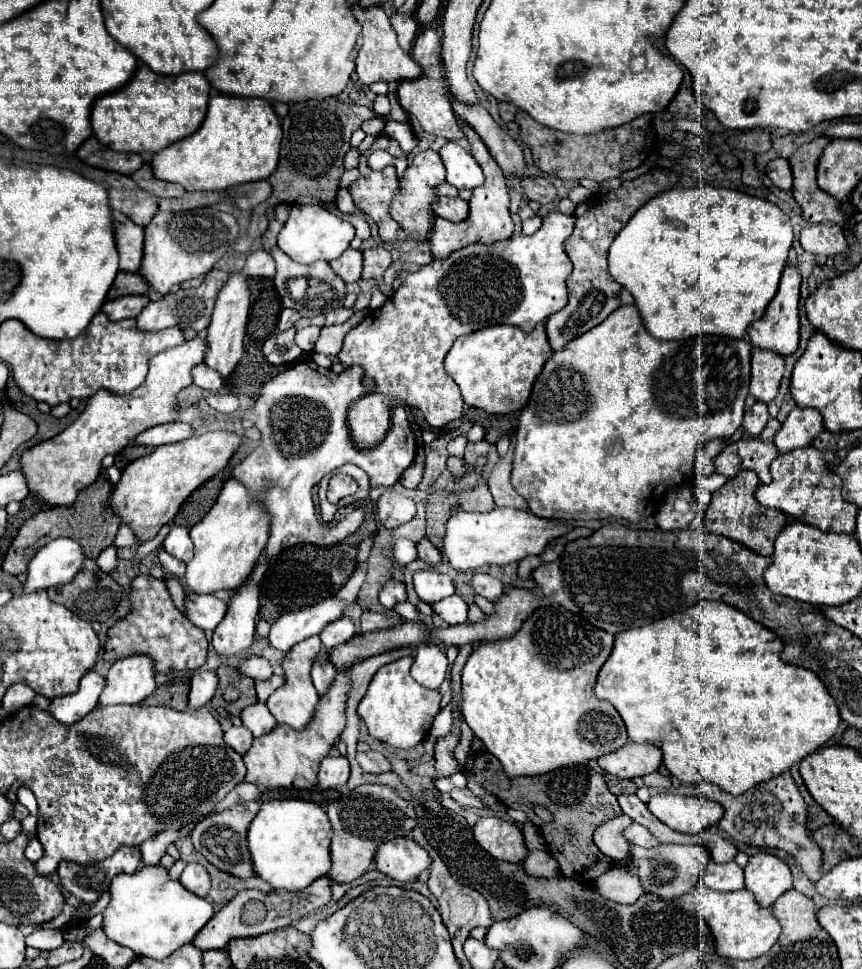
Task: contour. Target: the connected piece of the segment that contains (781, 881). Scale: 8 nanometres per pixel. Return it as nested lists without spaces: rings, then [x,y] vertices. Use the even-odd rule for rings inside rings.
[[[757,853],[745,865],[745,887],[763,907],[773,905],[779,895],[791,889],[791,883],[789,865],[771,853]]]

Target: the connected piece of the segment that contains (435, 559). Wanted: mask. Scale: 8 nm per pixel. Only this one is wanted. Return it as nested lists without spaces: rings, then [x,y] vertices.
[[[423,537],[419,543],[417,543],[417,553],[419,553],[419,559],[423,559],[425,563],[429,565],[437,565],[441,561],[441,553],[435,549],[433,543],[427,541],[427,537]]]

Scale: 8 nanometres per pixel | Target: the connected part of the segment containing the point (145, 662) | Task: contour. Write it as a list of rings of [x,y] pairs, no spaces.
[[[133,655],[111,665],[105,677],[105,689],[99,697],[99,707],[107,705],[137,705],[155,691],[155,669],[147,655]]]

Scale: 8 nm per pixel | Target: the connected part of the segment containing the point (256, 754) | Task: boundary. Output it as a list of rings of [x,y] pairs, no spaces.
[[[339,669],[333,685],[319,697],[317,713],[313,721],[305,729],[287,729],[287,725],[277,725],[273,733],[265,737],[257,737],[251,749],[243,755],[247,777],[245,781],[261,787],[261,789],[313,789],[317,785],[319,763],[325,759],[339,739],[339,733],[345,729],[345,701],[349,695],[349,669]]]

